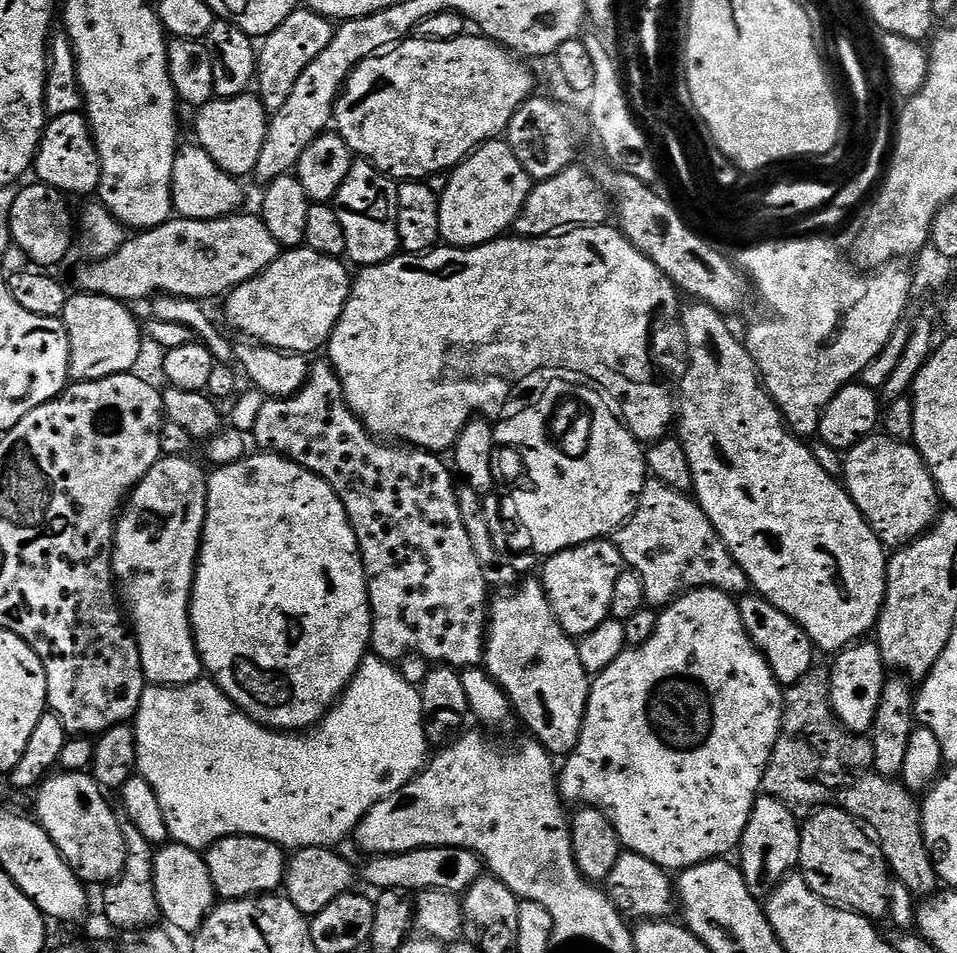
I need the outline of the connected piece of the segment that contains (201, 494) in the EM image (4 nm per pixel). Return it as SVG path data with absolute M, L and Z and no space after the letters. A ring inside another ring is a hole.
M187 455L164 456L141 478L140 483L132 489L123 505L116 521L116 538L112 542L112 575L122 593L122 600L130 617L130 627L138 642L145 681L152 686L177 688L183 684L193 684L195 680L201 679L204 672L204 664L200 660L200 652L192 636L192 584L196 580L196 557L200 554L200 537L204 535L204 519L208 509L208 476L194 461L188 459Z

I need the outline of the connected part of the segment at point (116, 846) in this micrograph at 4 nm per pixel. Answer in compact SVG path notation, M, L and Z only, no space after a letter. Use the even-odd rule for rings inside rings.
M53 771L44 777L35 789L35 819L50 834L66 862L76 875L89 885L103 886L117 879L126 862L126 842L122 820L112 813L105 789L88 772ZM120 819L120 820L119 820ZM92 883L92 884L91 884Z

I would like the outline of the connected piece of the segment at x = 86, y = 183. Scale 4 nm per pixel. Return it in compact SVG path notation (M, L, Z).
M83 111L62 114L62 118L51 118L45 123L36 151L34 176L39 183L49 184L50 187L73 197L88 196L91 192L93 195L99 189L100 155L92 137L92 130L88 127L88 118Z

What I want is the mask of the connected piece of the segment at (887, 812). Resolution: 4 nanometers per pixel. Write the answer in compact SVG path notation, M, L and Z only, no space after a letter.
M875 774L861 775L843 785L839 792L839 807L855 816L880 845L880 853L884 855L895 883L897 880L906 891L913 892L914 895L921 896L920 898L933 895L937 891L938 877L926 850L920 817L921 801L899 779Z

